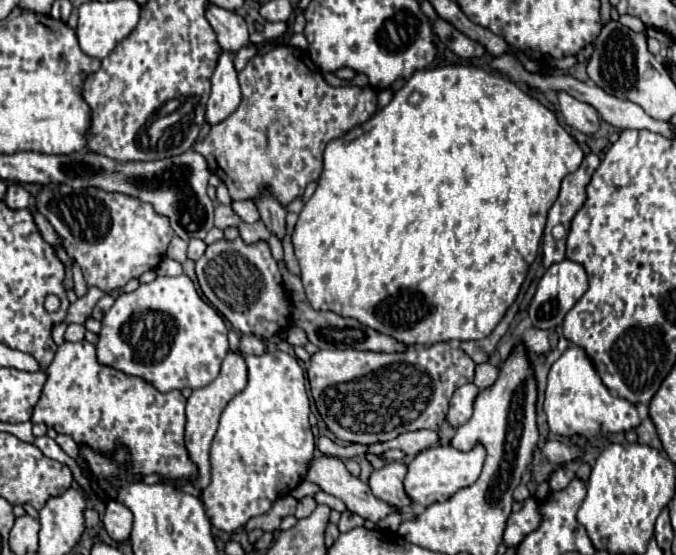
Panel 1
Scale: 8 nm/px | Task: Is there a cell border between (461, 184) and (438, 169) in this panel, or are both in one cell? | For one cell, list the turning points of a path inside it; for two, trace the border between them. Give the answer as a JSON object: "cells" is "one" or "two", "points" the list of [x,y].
{"cells":"one","points":[[450,173]]}

